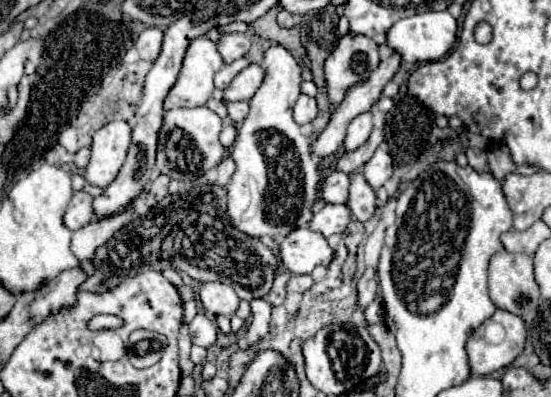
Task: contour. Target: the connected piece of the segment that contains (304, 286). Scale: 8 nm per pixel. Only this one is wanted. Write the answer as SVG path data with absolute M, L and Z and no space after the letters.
M310 274L290 276L290 280L288 280L288 284L286 284L286 290L288 290L288 292L304 292L304 290L308 290L312 284L314 284L314 280L312 280Z

